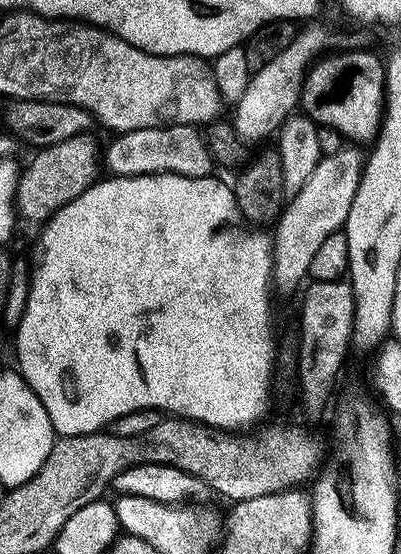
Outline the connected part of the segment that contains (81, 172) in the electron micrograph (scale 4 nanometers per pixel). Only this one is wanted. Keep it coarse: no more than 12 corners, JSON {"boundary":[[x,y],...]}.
{"boundary":[[83,134],[37,149],[16,212],[45,222],[99,179],[100,144]]}

